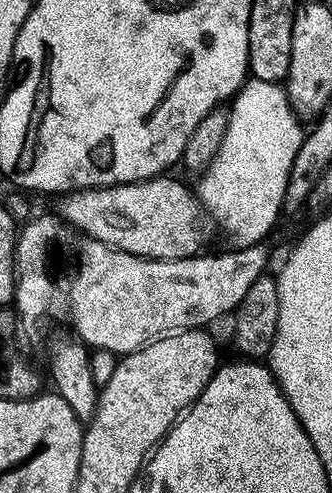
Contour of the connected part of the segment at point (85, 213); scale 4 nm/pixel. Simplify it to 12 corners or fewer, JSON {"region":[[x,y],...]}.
{"region":[[177,178],[69,191],[56,215],[153,261],[202,253],[211,219]]}

